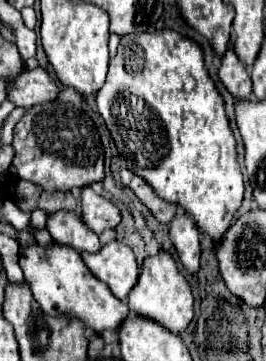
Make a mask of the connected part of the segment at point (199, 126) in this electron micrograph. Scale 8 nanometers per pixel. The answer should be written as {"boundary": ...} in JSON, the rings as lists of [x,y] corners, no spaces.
{"boundary":[[[176,30],[122,36],[96,104],[126,168],[146,178],[160,198],[188,212],[214,242],[220,240],[238,216],[244,180],[224,100],[206,70],[202,46]]]}

